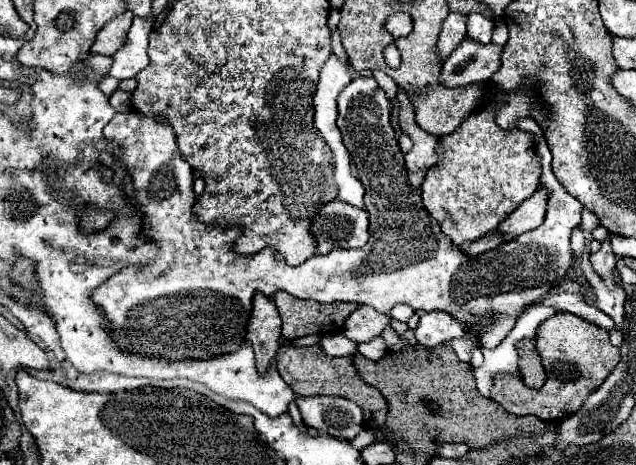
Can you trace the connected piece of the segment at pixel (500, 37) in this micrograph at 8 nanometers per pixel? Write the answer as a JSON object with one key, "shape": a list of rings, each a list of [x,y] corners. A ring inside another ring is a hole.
{"shape":[[[498,20],[496,28],[494,28],[494,34],[492,34],[492,42],[504,46],[506,40],[508,40],[508,28],[506,28],[506,24],[502,20]]]}

